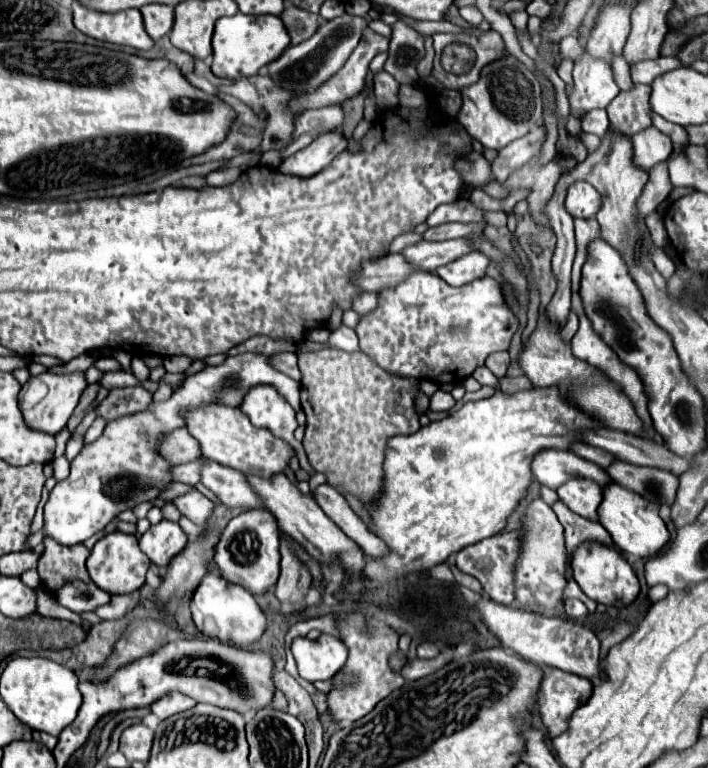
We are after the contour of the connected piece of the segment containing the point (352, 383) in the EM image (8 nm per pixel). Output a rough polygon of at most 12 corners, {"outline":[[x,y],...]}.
{"outline":[[299,352],[303,448],[341,494],[381,490],[419,430],[417,380],[363,352]]}

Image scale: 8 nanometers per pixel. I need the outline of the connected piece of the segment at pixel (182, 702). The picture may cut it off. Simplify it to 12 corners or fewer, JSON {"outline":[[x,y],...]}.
{"outline":[[179,692],[165,694],[151,712],[165,720],[183,710],[191,710],[197,702]]}

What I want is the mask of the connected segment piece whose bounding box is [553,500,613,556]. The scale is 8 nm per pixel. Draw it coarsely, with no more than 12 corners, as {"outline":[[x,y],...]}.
{"outline":[[561,500],[553,504],[565,528],[567,554],[585,540],[613,544],[601,522],[579,518]]}

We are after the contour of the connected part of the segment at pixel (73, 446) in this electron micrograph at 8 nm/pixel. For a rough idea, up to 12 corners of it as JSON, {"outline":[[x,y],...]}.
{"outline":[[75,438],[67,442],[65,450],[67,460],[73,462],[73,458],[83,448],[83,438]]}

